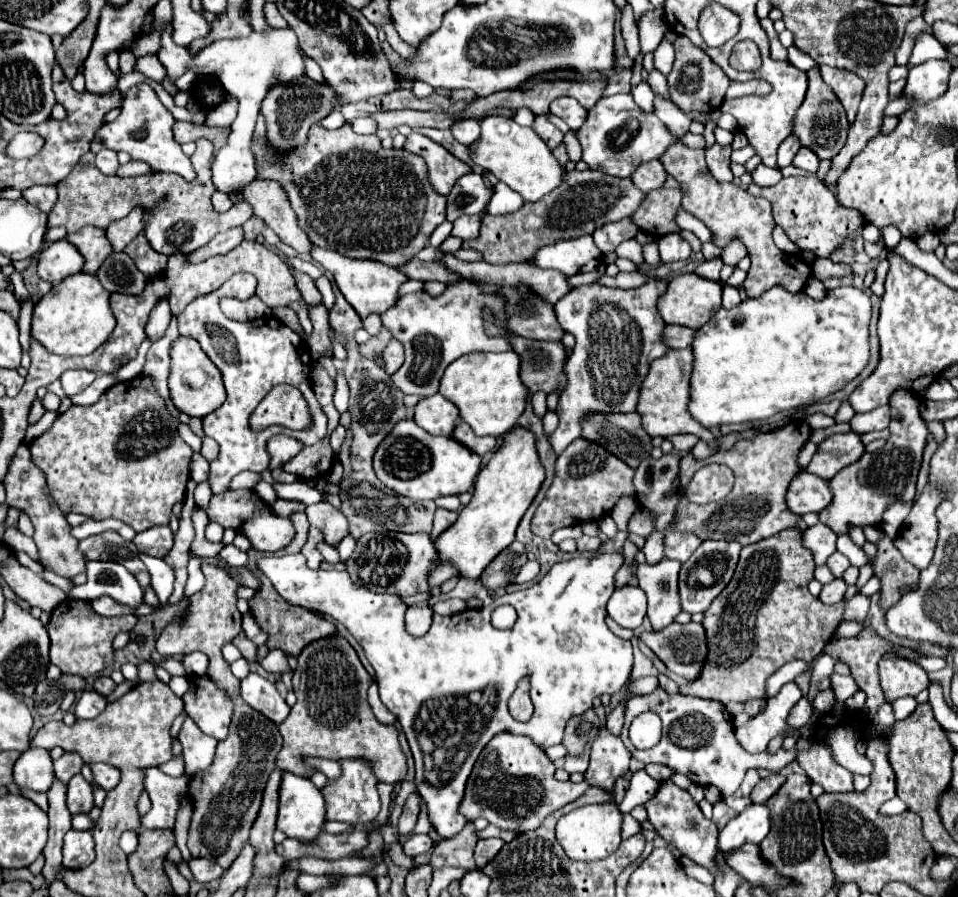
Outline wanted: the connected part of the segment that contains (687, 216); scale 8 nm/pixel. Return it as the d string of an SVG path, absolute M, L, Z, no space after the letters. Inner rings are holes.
M683 207L677 209L677 225L681 225L681 229L687 229L691 233L695 233L701 241L709 241L711 243L711 231L691 213L687 213Z

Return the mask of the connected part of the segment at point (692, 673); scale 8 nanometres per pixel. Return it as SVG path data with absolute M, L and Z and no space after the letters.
M673 623L663 633L643 633L641 641L669 667L669 671L695 681L707 659L707 637L701 623Z

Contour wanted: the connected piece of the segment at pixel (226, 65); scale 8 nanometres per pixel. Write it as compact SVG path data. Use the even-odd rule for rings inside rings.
M171 21L163 25L161 29L161 49L159 59L167 69L167 77L173 81L185 73L185 69L193 69L195 73L203 75L215 75L219 77L221 85L227 89L229 95L233 95L239 103L239 115L231 125L231 133L227 137L227 143L219 149L219 153L213 159L211 165L211 181L217 191L221 193L233 193L245 189L257 175L255 169L255 157L251 155L251 139L255 131L255 123L259 117L259 105L265 99L265 95L279 83L291 83L305 75L305 63L303 63L303 51L299 47L297 35L291 29L265 29L265 31L253 31L249 37L237 37L237 39L219 39L207 45L199 55L191 55L187 47L173 43L173 29Z

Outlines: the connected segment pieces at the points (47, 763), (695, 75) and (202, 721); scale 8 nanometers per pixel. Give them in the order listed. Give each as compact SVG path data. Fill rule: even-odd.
M39 747L27 749L13 767L15 783L19 787L27 787L33 791L45 793L51 787L53 777L55 777L53 761L47 749L39 749Z
M679 35L673 43L675 47L675 63L671 73L667 75L667 87L671 101L683 111L683 113L713 113L717 111L725 101L725 91L729 87L729 77L711 61L711 57L695 47L687 37Z
M207 673L189 677L189 691L181 699L185 713L205 735L211 735L217 741L227 737L227 729L233 717L233 701L223 689L215 685Z

